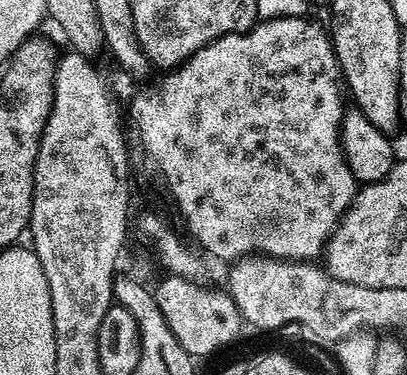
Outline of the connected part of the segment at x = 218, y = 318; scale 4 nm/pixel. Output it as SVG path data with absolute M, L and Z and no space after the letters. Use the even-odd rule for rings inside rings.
M172 274L162 278L158 287L153 288L156 305L160 305L160 313L164 313L168 329L176 333L176 341L180 341L180 345L184 345L192 357L210 355L228 346L244 330L242 315L236 309L229 290L217 291L214 287L201 287L204 286L201 282Z

